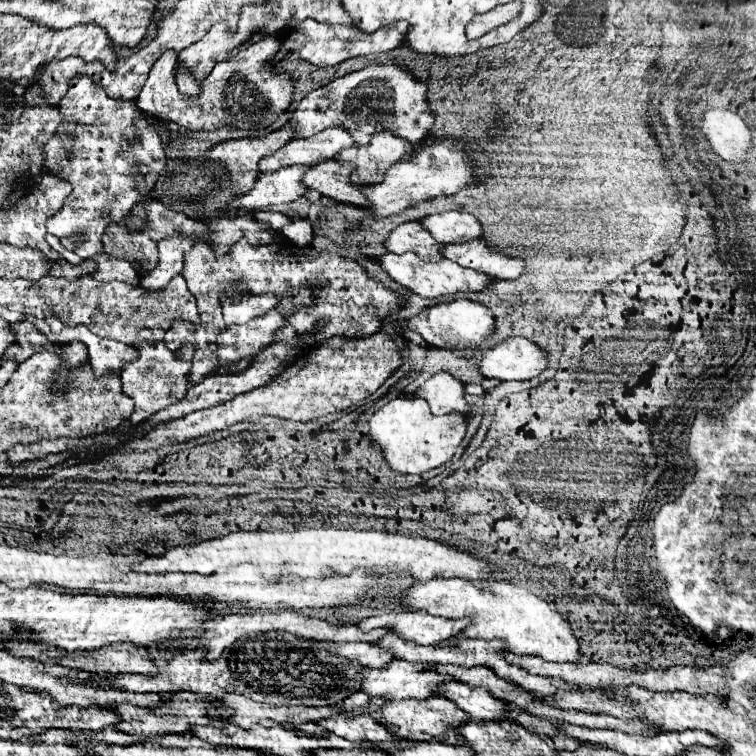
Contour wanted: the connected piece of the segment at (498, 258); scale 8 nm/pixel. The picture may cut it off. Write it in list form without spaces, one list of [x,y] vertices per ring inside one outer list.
[[[473,240],[465,244],[447,244],[443,248],[443,254],[445,258],[461,264],[463,268],[493,274],[503,280],[515,280],[525,272],[525,262],[521,258],[511,258],[493,252],[483,240]]]

